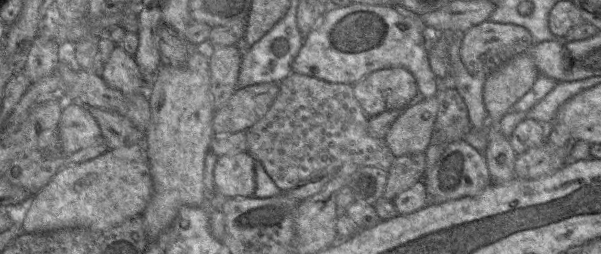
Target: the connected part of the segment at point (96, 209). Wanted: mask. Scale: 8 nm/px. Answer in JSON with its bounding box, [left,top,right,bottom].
[22,146,153,233]

